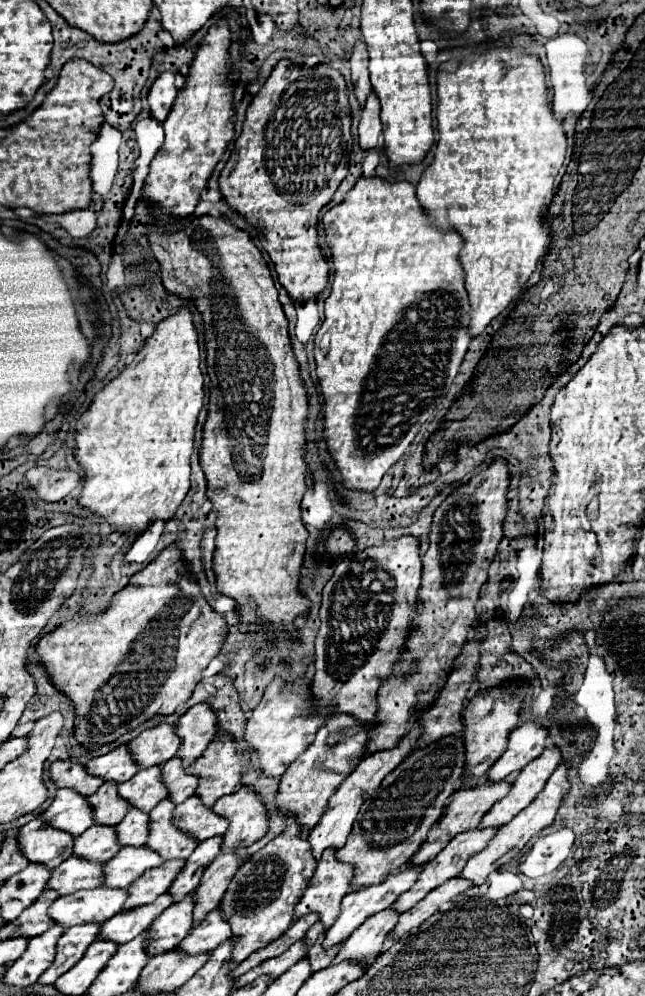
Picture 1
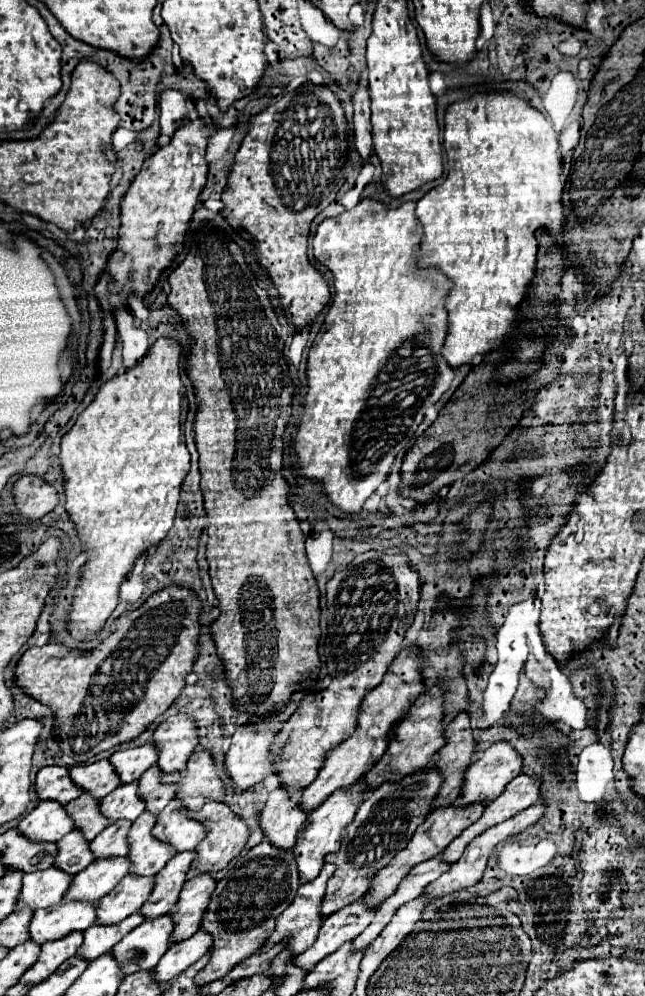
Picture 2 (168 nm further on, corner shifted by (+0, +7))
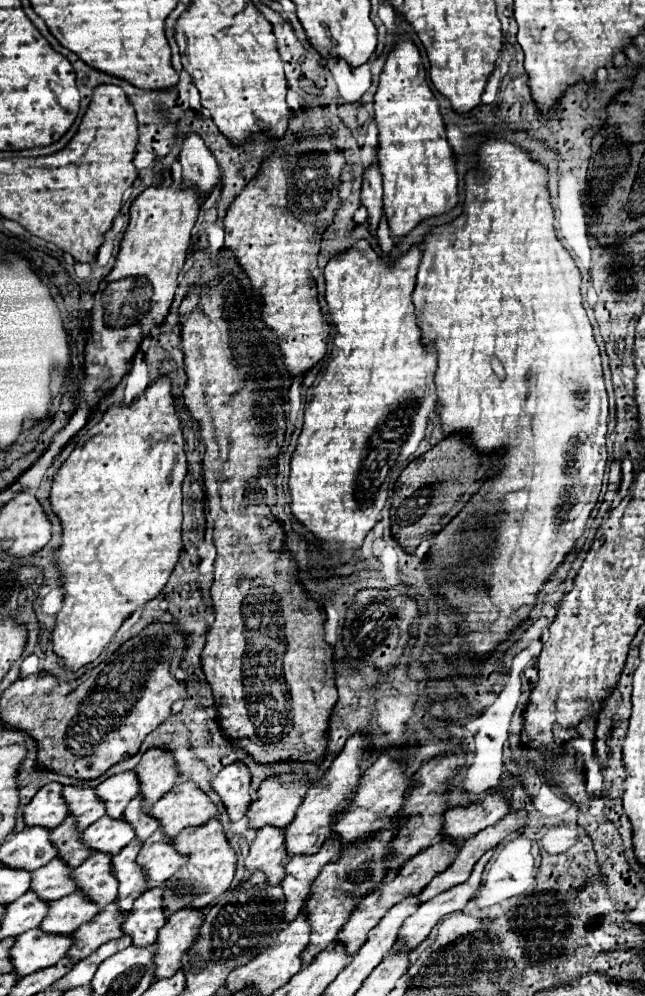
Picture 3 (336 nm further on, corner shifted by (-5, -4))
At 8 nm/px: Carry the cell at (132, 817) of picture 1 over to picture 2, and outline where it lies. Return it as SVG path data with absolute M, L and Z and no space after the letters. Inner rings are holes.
M115 821L105 827L91 841L91 851L95 853L95 859L127 855L127 829L131 829L131 821Z

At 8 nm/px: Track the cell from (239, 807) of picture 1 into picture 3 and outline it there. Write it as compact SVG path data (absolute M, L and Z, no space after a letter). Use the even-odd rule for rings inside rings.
M216 818L208 820L206 824L198 828L186 828L172 840L172 844L176 852L190 856L190 860L180 870L176 870L172 878L166 880L166 886L164 886L164 916L166 918L172 916L172 912L176 910L184 910L184 908L202 910L210 906L222 892L230 888L232 876L236 872L236 854L224 836L222 824Z

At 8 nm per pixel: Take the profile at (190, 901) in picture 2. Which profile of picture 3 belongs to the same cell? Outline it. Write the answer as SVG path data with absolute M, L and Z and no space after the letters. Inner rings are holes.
M182 910L170 916L170 920L160 928L156 940L156 976L154 980L174 976L182 966L182 956L198 938L198 928L202 924L202 910Z

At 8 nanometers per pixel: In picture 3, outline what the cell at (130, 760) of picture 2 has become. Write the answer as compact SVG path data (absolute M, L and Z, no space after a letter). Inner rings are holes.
M122 772L116 774L112 778L106 778L98 788L96 788L96 796L100 796L100 800L104 800L106 804L106 816L122 816L126 804L138 794L140 784L136 774L130 772Z

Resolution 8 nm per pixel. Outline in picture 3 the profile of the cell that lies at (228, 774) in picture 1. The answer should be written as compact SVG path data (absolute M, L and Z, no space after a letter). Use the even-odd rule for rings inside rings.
M192 780L176 784L156 804L144 806L144 812L160 822L164 840L172 840L180 830L202 826L210 818L218 816L216 804L212 804L210 798Z

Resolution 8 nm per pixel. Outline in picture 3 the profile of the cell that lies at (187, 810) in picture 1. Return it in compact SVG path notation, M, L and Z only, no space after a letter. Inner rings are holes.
M156 830L148 840L144 840L136 862L144 872L148 874L148 888L152 890L166 882L182 864L188 860L188 856L180 856L170 842L162 840L162 832Z

